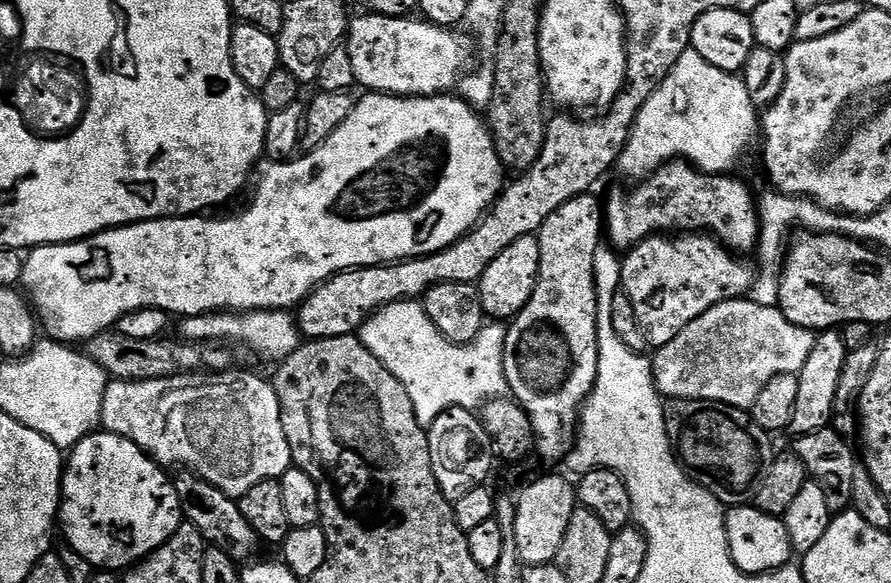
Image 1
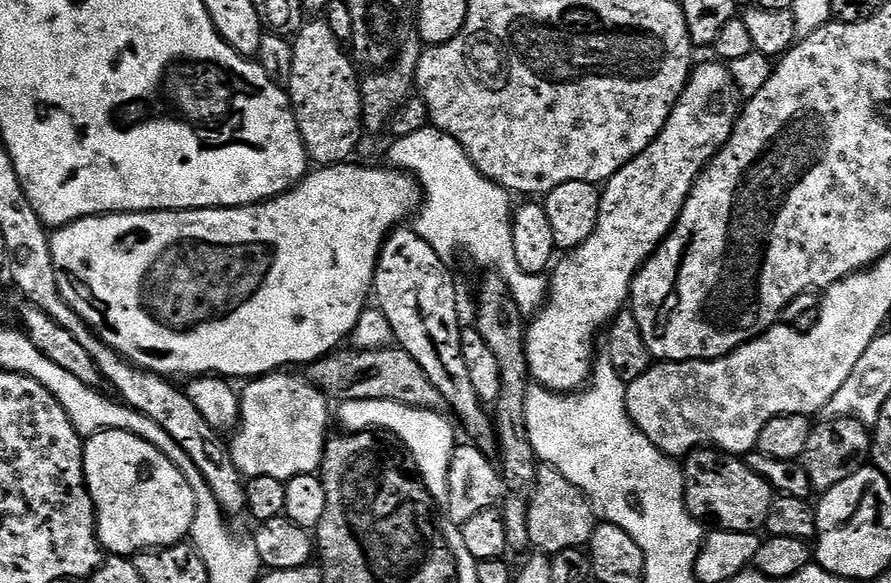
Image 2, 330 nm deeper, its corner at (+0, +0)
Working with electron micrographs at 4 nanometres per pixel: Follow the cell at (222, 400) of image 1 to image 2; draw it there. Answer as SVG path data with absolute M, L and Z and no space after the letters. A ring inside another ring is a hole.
M281 370L271 373L266 376L253 379L252 384L248 389L243 389L240 397L240 427L236 429L234 435L230 440L230 447L232 449L232 457L238 466L241 476L251 478L253 476L265 476L266 478L278 478L285 482L294 479L296 476L311 476L321 471L321 464L323 462L324 449L330 439L330 431L328 432L328 404L330 404L329 397L325 396L319 388L315 388L313 384L307 380L303 375L288 376L287 371Z

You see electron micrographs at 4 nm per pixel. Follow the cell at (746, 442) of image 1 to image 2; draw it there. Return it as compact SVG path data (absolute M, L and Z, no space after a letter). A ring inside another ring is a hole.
M705 446L683 461L682 471L684 506L693 520L712 524L722 531L759 533L764 528L774 493L765 480L754 474L747 459Z

